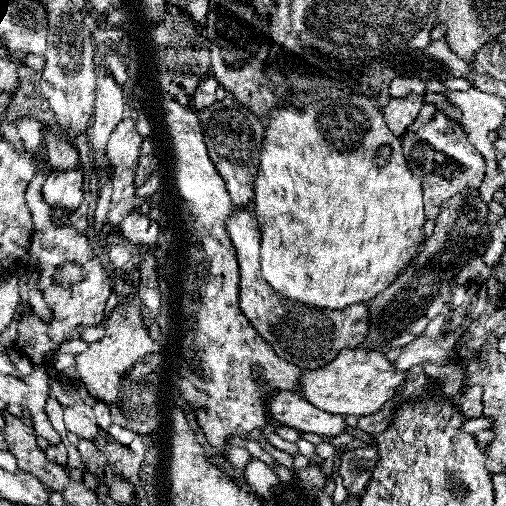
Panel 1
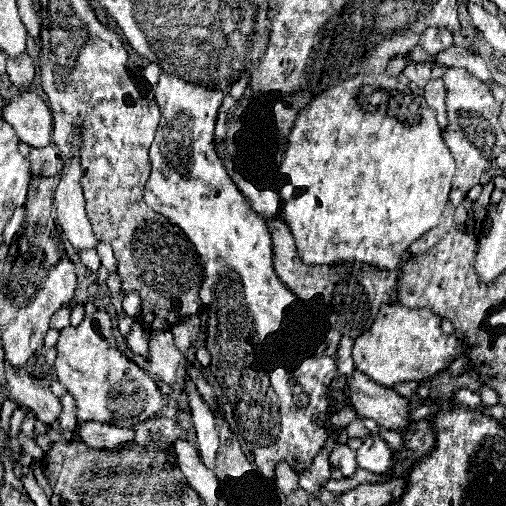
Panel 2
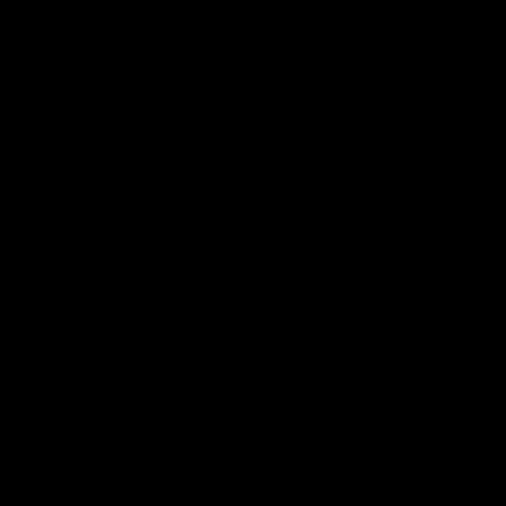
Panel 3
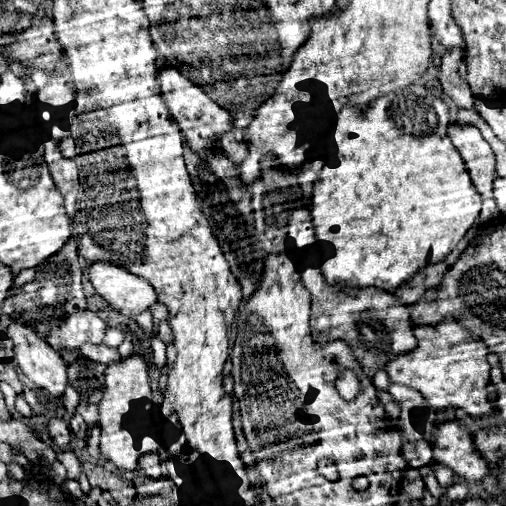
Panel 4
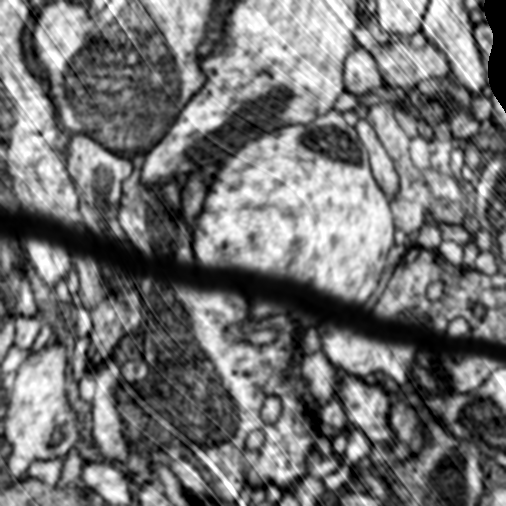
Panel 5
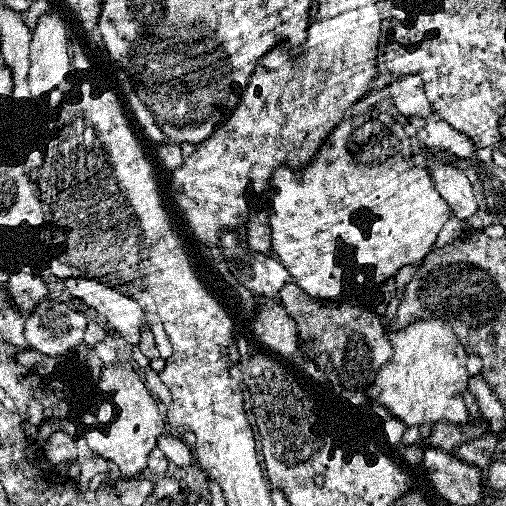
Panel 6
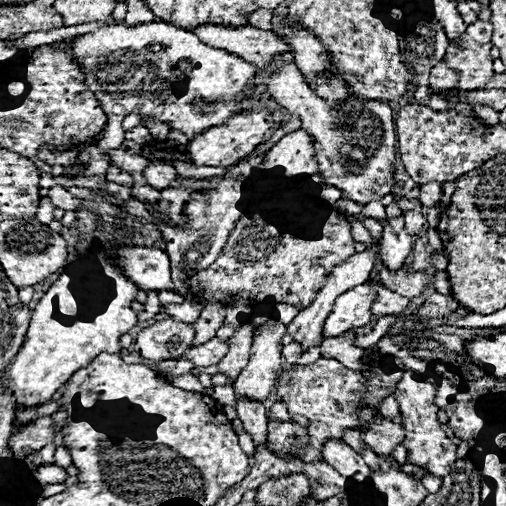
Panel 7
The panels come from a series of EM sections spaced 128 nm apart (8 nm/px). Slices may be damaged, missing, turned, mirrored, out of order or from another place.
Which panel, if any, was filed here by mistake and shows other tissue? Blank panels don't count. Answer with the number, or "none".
7

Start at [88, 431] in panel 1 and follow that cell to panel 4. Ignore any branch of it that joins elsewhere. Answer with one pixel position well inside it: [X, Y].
[41, 364]

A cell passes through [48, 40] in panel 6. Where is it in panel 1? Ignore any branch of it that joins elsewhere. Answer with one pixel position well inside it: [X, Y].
[63, 188]

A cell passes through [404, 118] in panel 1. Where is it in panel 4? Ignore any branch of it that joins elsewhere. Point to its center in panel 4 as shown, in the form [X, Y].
[473, 146]

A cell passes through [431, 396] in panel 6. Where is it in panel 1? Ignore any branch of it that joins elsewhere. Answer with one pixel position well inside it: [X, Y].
[356, 384]

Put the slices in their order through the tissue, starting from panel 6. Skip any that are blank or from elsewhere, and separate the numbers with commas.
6, 4, 5, 2, 1

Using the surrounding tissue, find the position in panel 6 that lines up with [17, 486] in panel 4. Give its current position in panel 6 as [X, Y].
[3, 492]

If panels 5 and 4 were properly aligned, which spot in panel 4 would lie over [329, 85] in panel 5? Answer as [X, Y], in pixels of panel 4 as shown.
[412, 45]

